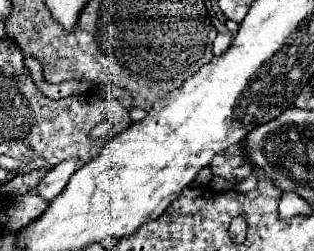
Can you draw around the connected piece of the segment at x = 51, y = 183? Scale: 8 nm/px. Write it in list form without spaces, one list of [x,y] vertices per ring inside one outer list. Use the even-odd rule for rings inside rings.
[[[64,160],[62,164],[58,164],[54,170],[48,170],[48,174],[40,180],[40,184],[36,186],[36,192],[38,192],[38,196],[42,196],[44,200],[52,200],[52,198],[56,198],[62,190],[64,190],[64,186],[68,184],[68,180],[70,180],[70,176],[78,170],[82,166],[82,162],[80,160]]]

